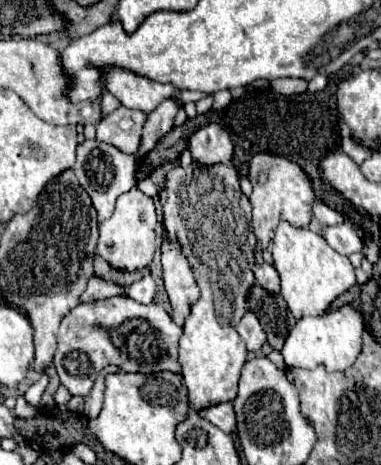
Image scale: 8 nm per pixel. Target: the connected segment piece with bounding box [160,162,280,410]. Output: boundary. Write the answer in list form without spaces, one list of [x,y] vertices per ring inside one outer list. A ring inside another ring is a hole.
[[[192,162],[190,166],[174,166],[164,180],[166,184],[160,190],[164,208],[162,230],[188,258],[200,288],[200,298],[190,306],[190,316],[184,324],[178,356],[190,408],[196,410],[236,398],[240,370],[246,362],[246,346],[236,332],[236,324],[248,312],[248,292],[254,286],[254,274],[256,284],[270,294],[280,292],[280,276],[272,264],[260,264],[252,272],[252,206],[240,190],[234,166],[202,166]]]

